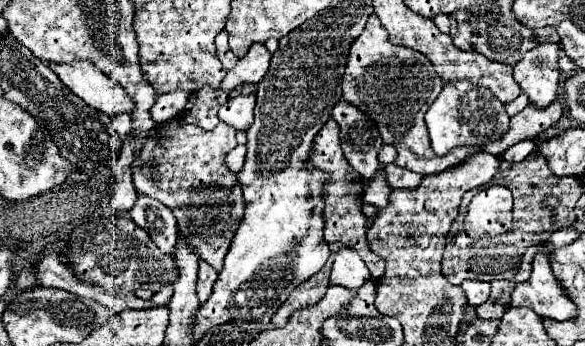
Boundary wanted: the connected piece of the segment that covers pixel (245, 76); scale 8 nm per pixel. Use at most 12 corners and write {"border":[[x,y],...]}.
{"border":[[263,44],[227,72],[223,90],[257,84],[267,74],[271,54]]}

